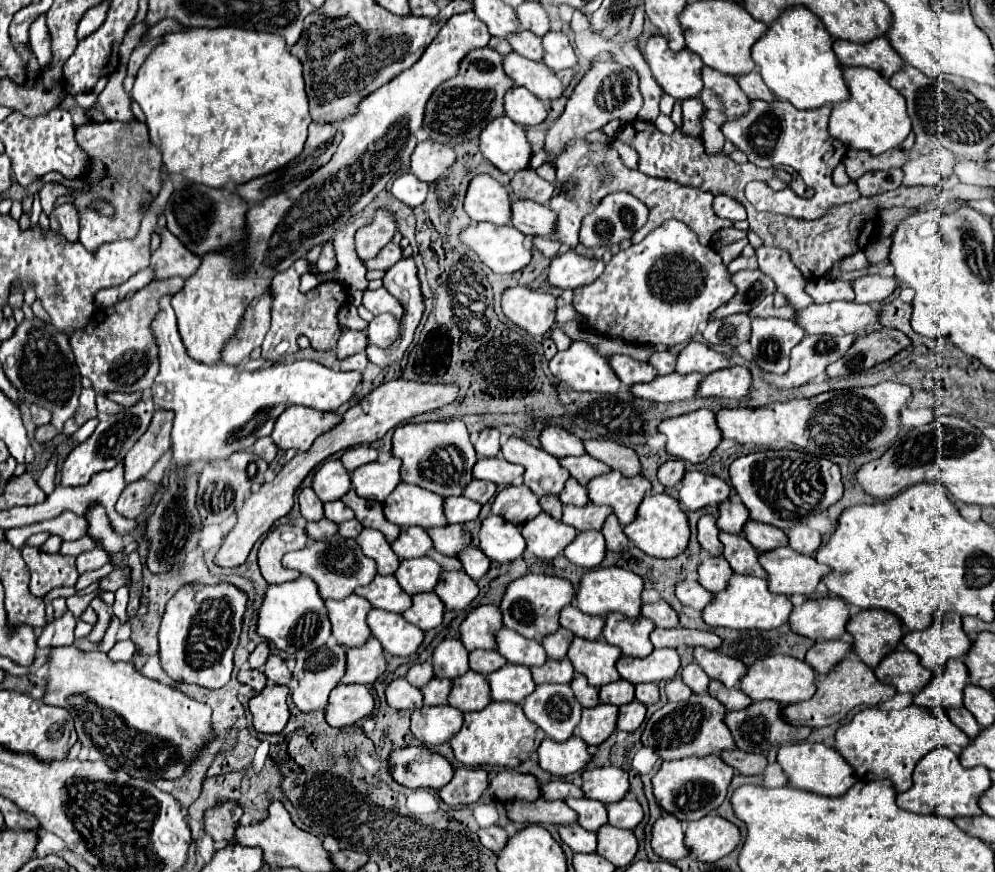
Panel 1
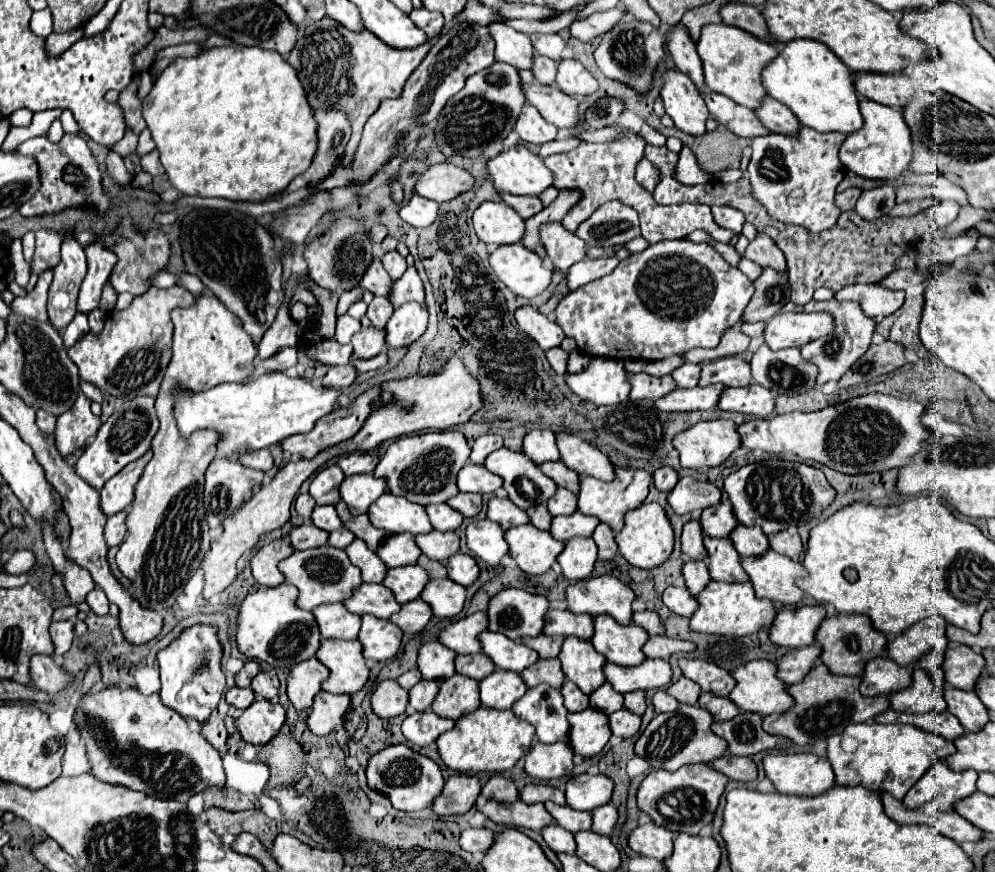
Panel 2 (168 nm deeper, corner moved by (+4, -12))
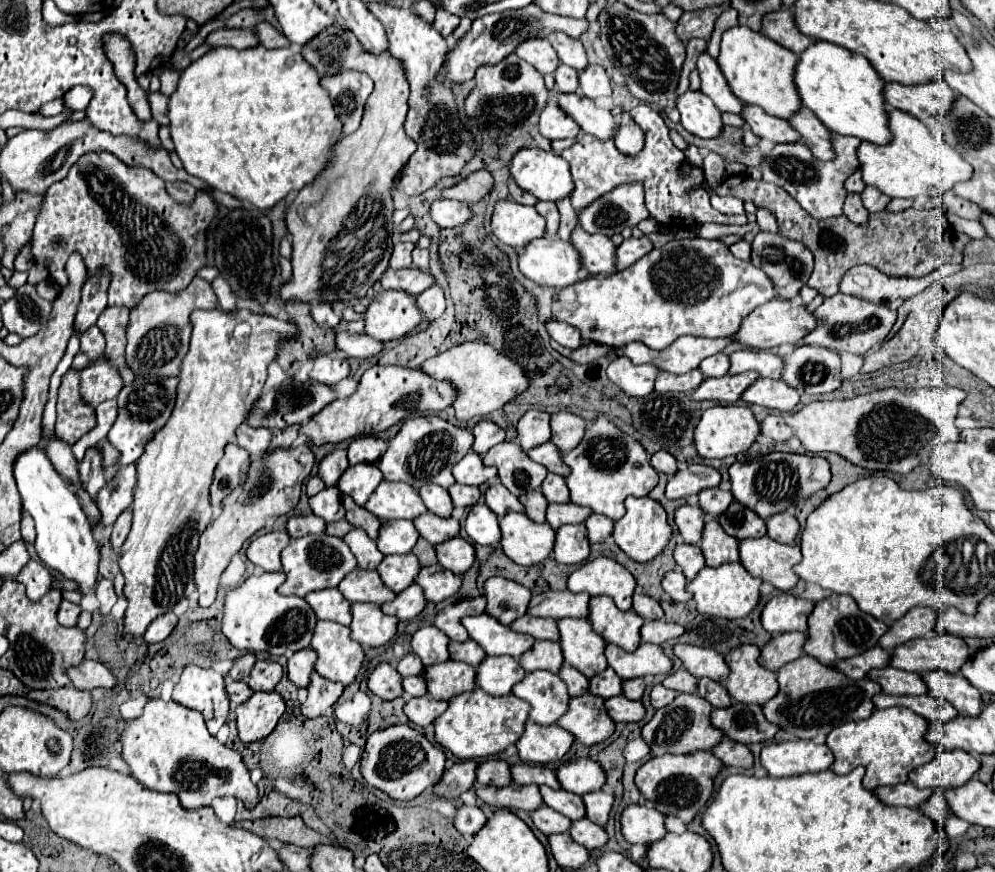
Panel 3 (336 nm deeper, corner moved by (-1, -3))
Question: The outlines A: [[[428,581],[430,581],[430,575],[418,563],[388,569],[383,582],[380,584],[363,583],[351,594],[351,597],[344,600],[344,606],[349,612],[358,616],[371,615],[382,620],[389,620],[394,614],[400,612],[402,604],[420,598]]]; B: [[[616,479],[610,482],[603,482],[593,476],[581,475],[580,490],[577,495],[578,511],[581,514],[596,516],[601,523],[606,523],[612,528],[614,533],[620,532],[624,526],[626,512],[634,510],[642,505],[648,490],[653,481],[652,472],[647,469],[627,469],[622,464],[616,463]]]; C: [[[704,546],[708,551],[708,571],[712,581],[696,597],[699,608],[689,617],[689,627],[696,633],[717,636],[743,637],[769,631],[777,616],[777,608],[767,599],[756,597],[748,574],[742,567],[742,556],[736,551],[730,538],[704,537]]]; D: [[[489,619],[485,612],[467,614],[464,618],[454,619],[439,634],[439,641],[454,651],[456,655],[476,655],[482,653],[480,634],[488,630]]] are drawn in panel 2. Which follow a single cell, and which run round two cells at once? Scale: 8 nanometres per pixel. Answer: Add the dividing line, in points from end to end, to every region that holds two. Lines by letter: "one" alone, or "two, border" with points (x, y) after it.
A: two, border (381, 583), (391, 591), (400, 605)
B: one
C: two, border (712, 580), (728, 582), (749, 581)
D: one

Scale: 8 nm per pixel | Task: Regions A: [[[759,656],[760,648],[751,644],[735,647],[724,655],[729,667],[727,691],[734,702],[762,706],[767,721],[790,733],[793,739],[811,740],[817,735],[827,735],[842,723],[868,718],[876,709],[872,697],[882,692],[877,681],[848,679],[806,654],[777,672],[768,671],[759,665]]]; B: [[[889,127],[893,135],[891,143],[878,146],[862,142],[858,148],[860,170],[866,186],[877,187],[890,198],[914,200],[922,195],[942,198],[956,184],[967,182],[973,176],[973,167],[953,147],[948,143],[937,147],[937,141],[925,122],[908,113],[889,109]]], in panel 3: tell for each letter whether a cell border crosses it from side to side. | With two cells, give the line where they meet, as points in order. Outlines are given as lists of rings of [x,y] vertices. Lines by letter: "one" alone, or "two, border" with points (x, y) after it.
A: two, border (776, 672), (778, 691), (762, 706)
B: one

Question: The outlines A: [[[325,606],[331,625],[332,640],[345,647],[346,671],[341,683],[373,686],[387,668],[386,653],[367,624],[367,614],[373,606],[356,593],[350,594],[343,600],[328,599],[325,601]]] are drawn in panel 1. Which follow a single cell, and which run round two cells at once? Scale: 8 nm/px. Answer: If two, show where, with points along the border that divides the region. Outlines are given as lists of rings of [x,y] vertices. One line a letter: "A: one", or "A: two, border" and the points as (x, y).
A: two, border (371, 634), (362, 644), (345, 647)

